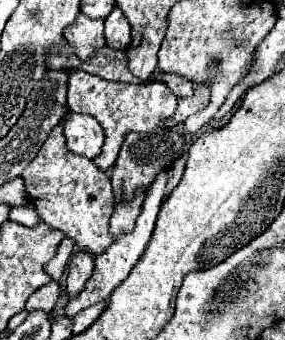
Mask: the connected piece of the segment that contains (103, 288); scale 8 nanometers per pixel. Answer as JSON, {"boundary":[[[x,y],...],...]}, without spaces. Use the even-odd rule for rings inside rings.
{"boundary":[[[160,173],[156,177],[156,181],[150,185],[150,189],[146,191],[146,199],[142,203],[142,213],[140,217],[136,219],[136,227],[130,235],[124,235],[124,239],[118,239],[118,243],[112,243],[108,247],[108,251],[104,255],[98,255],[94,259],[94,275],[90,277],[90,283],[86,283],[86,289],[82,291],[82,295],[78,295],[78,299],[70,299],[70,303],[66,305],[66,311],[84,311],[86,307],[90,305],[96,305],[96,303],[102,303],[110,297],[110,293],[124,281],[128,279],[132,267],[138,263],[138,259],[142,257],[142,253],[146,251],[148,243],[150,243],[150,237],[152,237],[152,231],[154,231],[154,223],[156,223],[156,215],[160,211],[160,205],[162,205],[162,197],[164,197],[164,187],[168,183],[168,173]]]}

